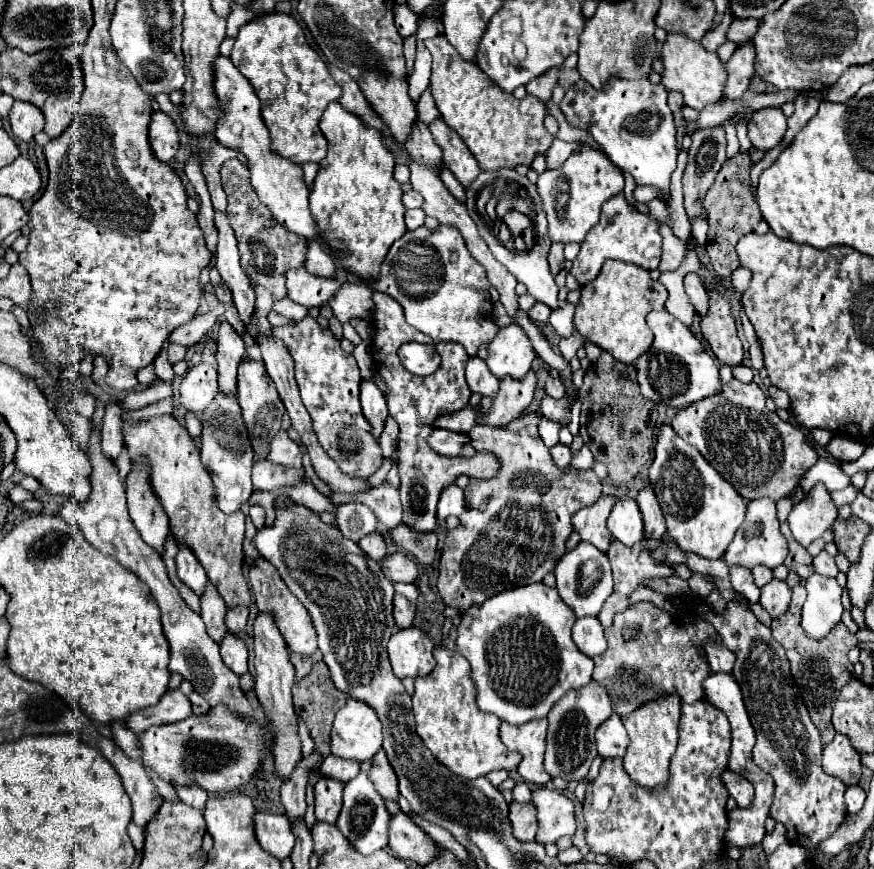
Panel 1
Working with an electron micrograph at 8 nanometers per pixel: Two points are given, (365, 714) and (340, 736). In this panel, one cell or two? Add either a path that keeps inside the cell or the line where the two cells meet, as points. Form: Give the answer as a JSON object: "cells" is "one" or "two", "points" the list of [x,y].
{"cells":"one","points":[[354,724]]}

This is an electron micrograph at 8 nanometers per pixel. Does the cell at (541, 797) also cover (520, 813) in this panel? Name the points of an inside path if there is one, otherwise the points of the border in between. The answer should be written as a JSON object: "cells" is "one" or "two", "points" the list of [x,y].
{"cells":"two","points":[[531,802],[535,806],[535,815],[538,821],[535,841]]}

